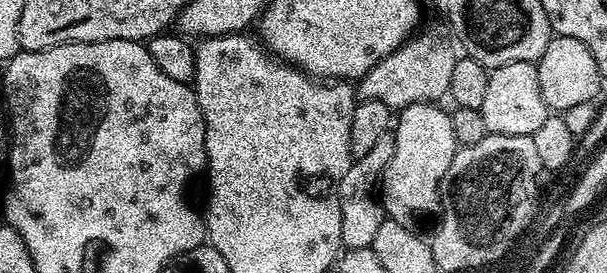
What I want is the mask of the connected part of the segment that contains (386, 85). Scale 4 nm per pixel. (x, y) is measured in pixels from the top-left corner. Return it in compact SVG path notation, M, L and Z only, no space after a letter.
M423 31L410 35L402 47L383 57L379 65L356 80L355 95L358 100L383 101L383 105L391 109L400 109L416 103L437 103L448 96L451 69L455 69L458 61L458 56L453 55L454 44L437 31Z

